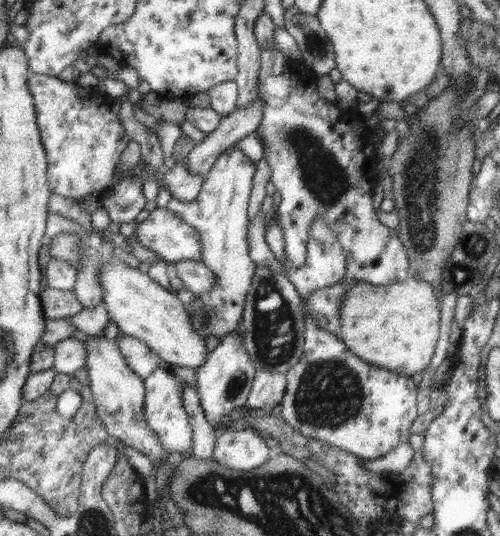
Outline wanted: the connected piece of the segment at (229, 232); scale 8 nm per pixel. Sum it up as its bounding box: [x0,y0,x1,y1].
[167,144,257,339]

